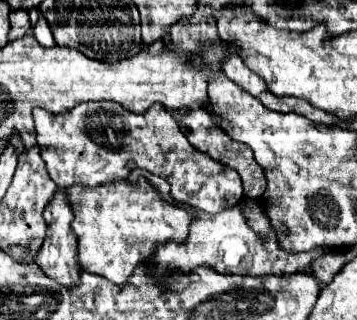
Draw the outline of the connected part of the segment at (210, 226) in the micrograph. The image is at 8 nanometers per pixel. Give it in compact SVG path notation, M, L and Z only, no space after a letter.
M237 204L237 206L221 210L217 214L199 212L199 216L191 222L191 232L189 232L187 242L183 242L183 244L165 242L163 246L159 246L155 250L151 260L157 266L155 276L165 276L167 268L169 268L169 272L173 268L181 270L181 272L191 272L191 270L195 270L197 266L203 266L203 264L219 270L221 274L247 274L247 276L275 274L275 276L283 276L283 274L309 270L309 266L317 258L321 258L329 252L333 252L333 248L329 248L329 246L319 246L319 248L309 250L309 252L289 252L289 250L285 250L277 240L277 228L275 226L271 226L271 230L265 238L259 236L249 226L243 204Z

